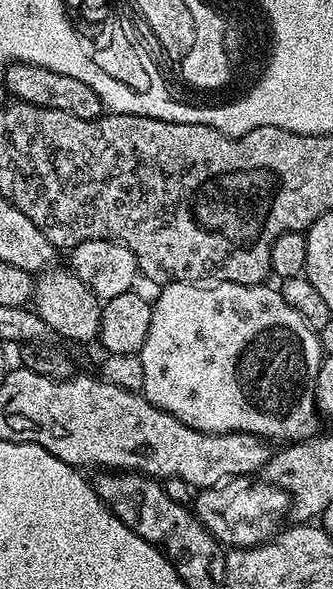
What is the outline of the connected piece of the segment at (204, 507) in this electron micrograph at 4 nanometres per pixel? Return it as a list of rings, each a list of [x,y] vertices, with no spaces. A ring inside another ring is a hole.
[[[250,476],[236,477],[224,480],[222,483],[211,486],[210,489],[201,489],[196,492],[193,498],[193,512],[199,521],[208,531],[219,540],[224,547],[234,547],[236,549],[248,549],[254,545],[262,545],[264,541],[271,540],[276,533],[280,532],[285,518],[289,513],[289,498],[284,489],[279,489],[276,485],[271,485],[265,479],[259,479],[255,483]]]

